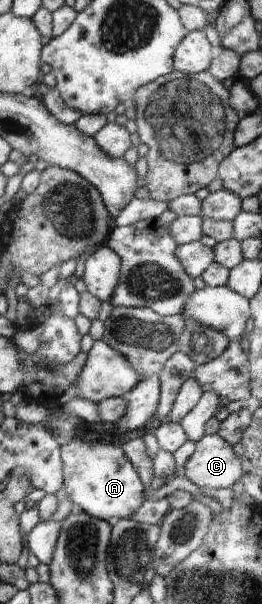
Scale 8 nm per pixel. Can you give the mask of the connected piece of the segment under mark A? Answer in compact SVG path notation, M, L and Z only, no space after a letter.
M76 439L61 446L64 491L76 510L101 520L131 518L142 505L144 482L121 446Z

